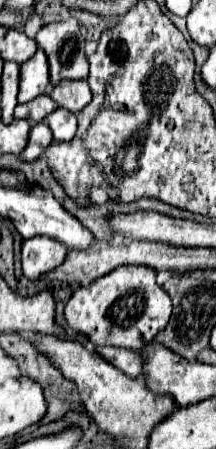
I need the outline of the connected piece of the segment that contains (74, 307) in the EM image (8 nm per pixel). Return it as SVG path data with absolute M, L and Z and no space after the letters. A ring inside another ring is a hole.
M122 266L116 268L114 272L108 272L106 276L94 280L90 286L80 286L68 300L66 308L64 308L64 316L68 326L74 332L86 334L90 338L90 342L94 342L96 346L122 346L122 348L132 348L132 350L140 350L142 348L142 340L150 342L154 340L154 336L166 328L168 320L172 314L172 300L166 294L166 290L162 286L156 284L156 270L150 266Z

